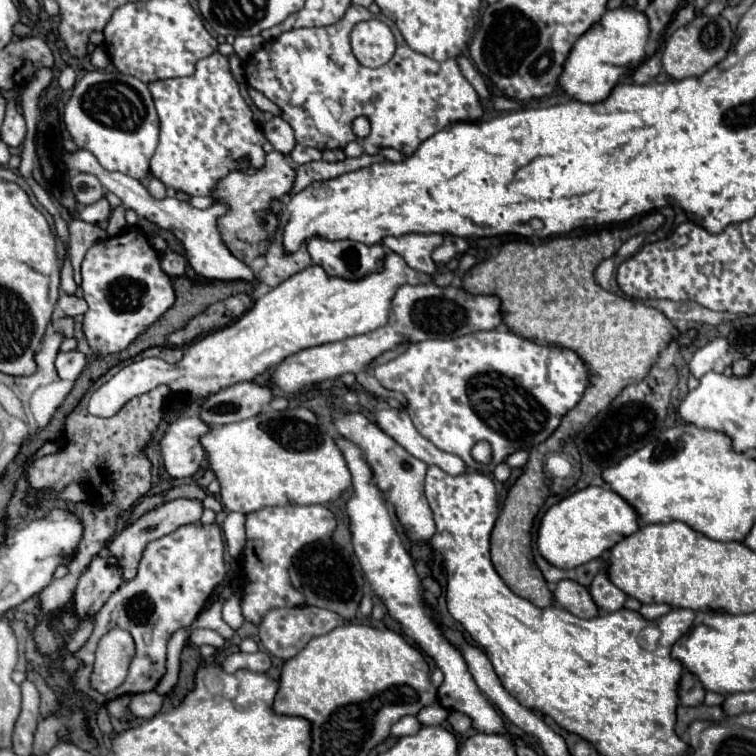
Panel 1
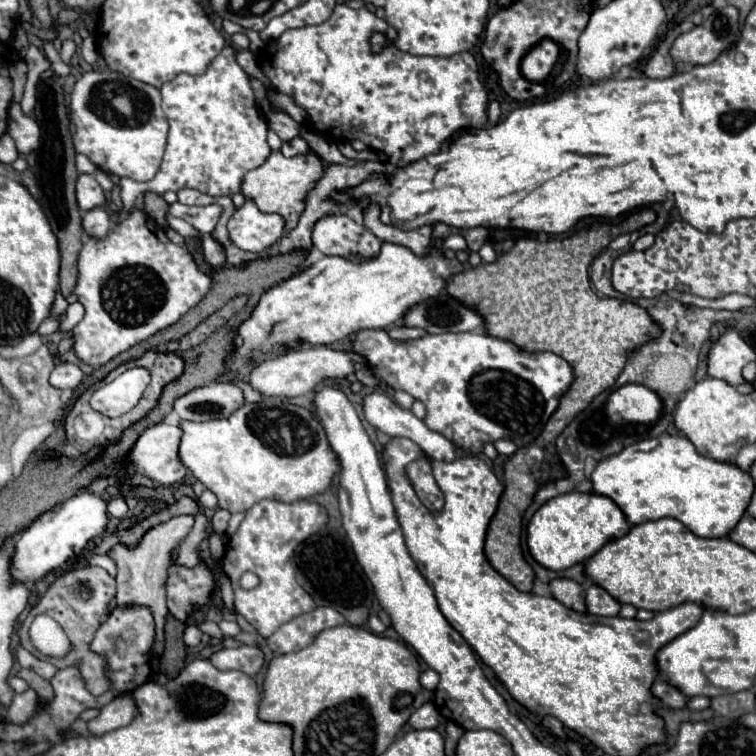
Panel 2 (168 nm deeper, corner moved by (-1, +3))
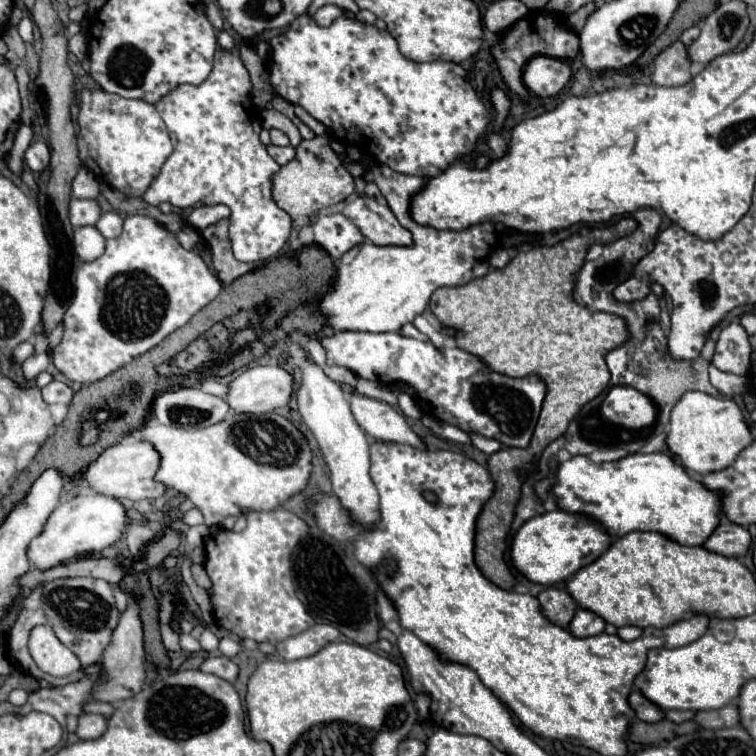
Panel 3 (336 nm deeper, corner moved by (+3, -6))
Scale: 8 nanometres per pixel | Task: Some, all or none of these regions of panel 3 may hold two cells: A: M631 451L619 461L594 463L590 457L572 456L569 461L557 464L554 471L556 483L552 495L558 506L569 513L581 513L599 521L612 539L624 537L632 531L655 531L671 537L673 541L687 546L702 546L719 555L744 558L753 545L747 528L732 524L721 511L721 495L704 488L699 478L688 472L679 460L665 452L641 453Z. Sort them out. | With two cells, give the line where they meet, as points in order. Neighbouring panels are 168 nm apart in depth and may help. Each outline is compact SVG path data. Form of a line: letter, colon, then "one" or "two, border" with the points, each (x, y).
A: two, border (724, 516), (712, 531), (702, 546)

